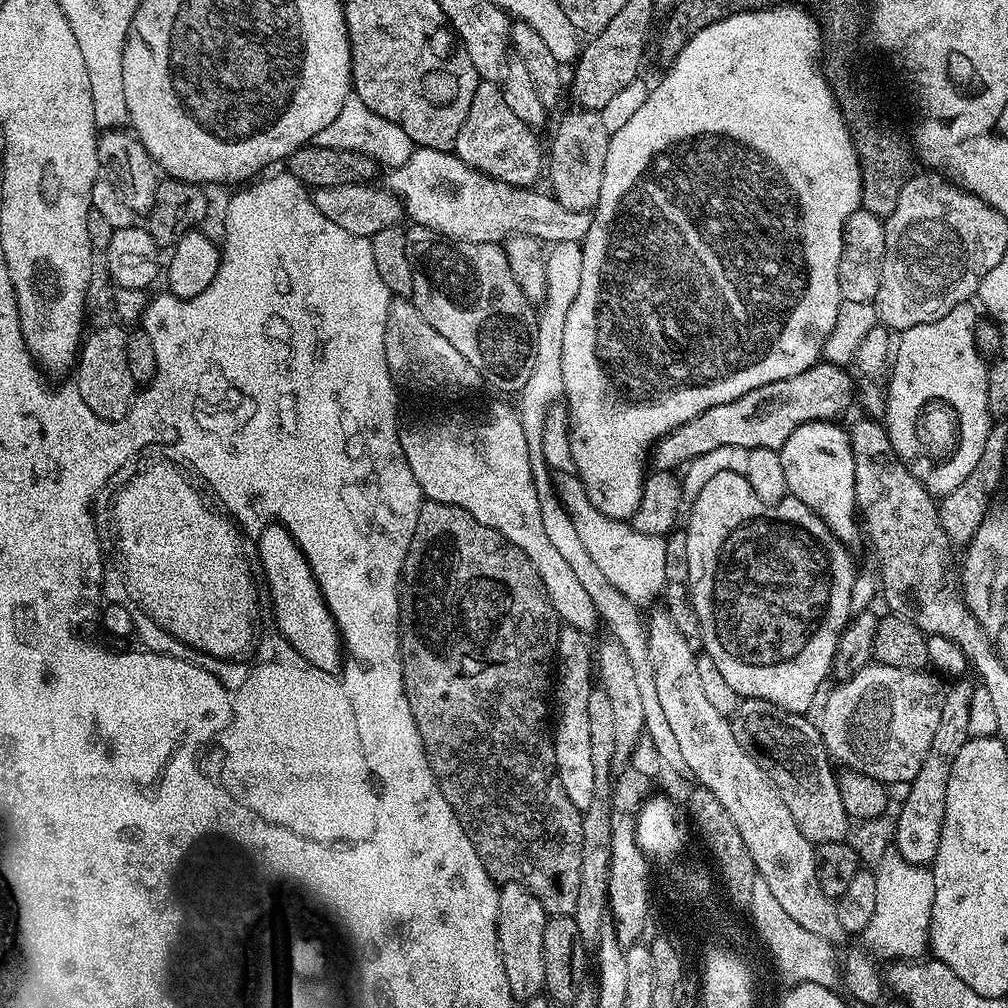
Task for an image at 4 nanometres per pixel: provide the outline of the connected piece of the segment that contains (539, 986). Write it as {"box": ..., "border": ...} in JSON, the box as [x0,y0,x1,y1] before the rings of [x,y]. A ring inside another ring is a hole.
{"box":[496,884,548,1001],"border":[[[506,884],[500,888],[496,941],[502,954],[502,966],[506,966],[506,978],[510,978],[510,990],[517,1001],[529,1000],[545,991],[546,962],[542,954],[542,934],[546,934],[548,917],[542,902],[530,890],[520,884]]]}

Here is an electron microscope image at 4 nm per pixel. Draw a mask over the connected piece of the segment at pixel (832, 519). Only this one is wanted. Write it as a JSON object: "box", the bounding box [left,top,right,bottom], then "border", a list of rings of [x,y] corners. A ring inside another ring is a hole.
{"box":[778,420,862,546],"border":[[[831,420],[806,422],[798,426],[794,434],[790,434],[790,438],[786,438],[786,442],[778,451],[782,458],[782,470],[786,474],[786,486],[790,495],[798,498],[798,502],[810,506],[810,510],[814,510],[814,514],[818,514],[818,518],[826,522],[829,530],[842,543],[855,546],[859,540],[862,540],[862,524],[858,519],[856,491],[854,490],[854,454],[848,441],[848,432],[840,429],[838,425],[839,423]]]}

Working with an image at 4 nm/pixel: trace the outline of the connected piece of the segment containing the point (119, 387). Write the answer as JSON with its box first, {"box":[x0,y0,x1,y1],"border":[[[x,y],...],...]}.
{"box":[74,323,138,422],"border":[[[119,323],[116,324],[108,324],[97,332],[89,331],[83,337],[78,359],[74,365],[74,373],[76,372],[74,387],[82,394],[86,406],[94,410],[94,414],[98,414],[104,420],[120,422],[132,409],[138,385],[134,378],[130,378],[130,366],[126,363],[128,332]]]}

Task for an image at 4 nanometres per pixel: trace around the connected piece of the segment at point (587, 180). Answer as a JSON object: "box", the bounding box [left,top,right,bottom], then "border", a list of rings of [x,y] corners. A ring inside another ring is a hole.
{"box":[546,110,610,212],"border":[[[575,110],[560,120],[552,136],[552,149],[546,152],[546,180],[552,183],[551,195],[566,210],[592,212],[602,194],[602,174],[606,170],[606,150],[610,133],[599,112]]]}

